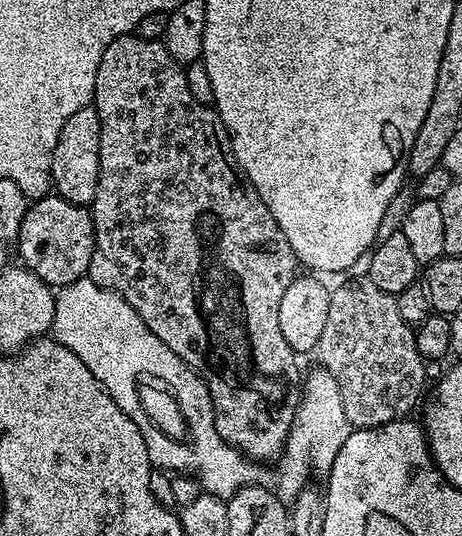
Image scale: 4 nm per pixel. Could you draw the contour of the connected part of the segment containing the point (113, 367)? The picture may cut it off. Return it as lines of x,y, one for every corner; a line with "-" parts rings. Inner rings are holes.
87,276
59,287
51,333
56,341
70,348
70,352
74,352
74,356
90,368
90,372
94,372
110,400
114,400
124,415
134,420
138,432
142,432
142,440
146,440
146,456
155,469
166,470
173,475
190,474
199,482
203,493
225,500
243,488
244,474
252,474
250,486
271,483
273,471
267,465
262,464
258,470
252,470
252,464
244,466
244,455
239,450
234,454
224,454
224,445
220,446
222,439
216,442
218,432
212,434
216,412
208,414
208,406
180,407
187,422
186,440
171,438
156,427
151,418
144,417
136,370
140,370
140,366
168,366
168,358
164,358
164,354
168,354
170,348
164,350
166,344
160,346
162,340
156,342
158,336
152,338
154,332
146,328
138,312
123,296
94,284
-
232,466
236,466
236,474
232,474
-
256,474
260,474
260,482

